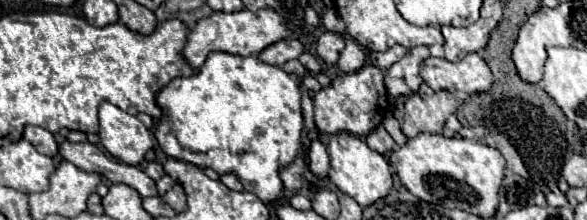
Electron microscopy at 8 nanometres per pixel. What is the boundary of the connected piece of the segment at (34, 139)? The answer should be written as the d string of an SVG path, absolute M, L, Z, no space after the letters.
M26 126L24 128L24 138L38 150L38 152L42 152L42 154L46 154L46 156L54 156L56 152L58 152L58 144L56 144L56 138L48 132L48 130L44 130L44 128L40 128L40 126Z

